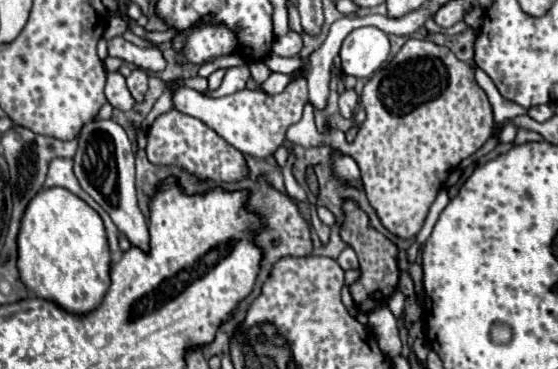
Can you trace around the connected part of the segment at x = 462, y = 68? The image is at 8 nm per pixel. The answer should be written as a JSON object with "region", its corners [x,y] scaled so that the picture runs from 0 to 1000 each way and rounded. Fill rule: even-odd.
{"region":[[[733,103],[711,152],[661,211],[647,255],[647,287],[654,293],[658,320],[647,336],[636,385],[625,390],[622,417],[647,455],[658,542],[683,607],[711,645],[744,645],[805,472],[830,428],[851,417],[880,374],[884,293],[869,249],[855,233],[837,168],[819,163],[797,125],[744,103]]]}

